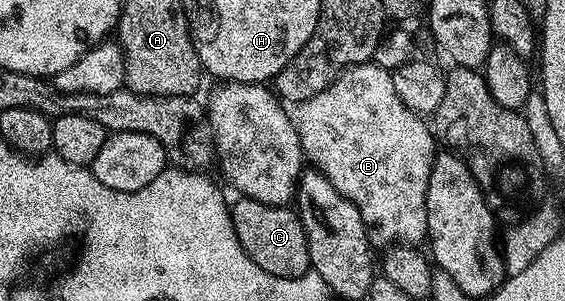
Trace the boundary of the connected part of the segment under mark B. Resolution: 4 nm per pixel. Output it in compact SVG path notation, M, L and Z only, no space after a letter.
M380 63L352 65L349 69L342 69L341 73L326 89L319 91L319 95L300 102L296 109L295 124L297 134L301 140L302 154L307 158L308 164L309 161L313 164L310 166L315 167L316 172L322 173L342 195L347 199L351 199L351 203L355 203L365 228L369 230L370 242L374 246L381 245L380 247L388 247L394 243L416 246L418 243L424 242L427 237L427 183L431 179L431 167L435 156L435 148L433 149L433 145L435 146L435 134L422 114L411 111L411 107L407 107L407 103L403 103L403 99L399 99L399 94L395 91L392 72L384 69Z

